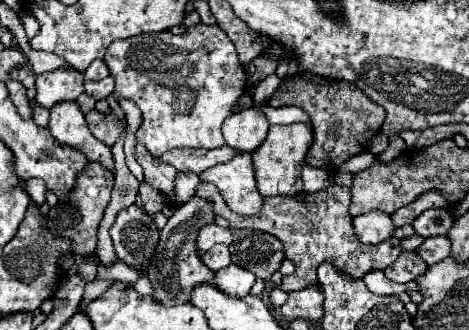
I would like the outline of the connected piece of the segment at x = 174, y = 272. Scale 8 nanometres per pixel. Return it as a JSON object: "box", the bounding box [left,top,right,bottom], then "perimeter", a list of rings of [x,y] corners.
{"box":[147,195,215,305],"perimeter":[[[197,195],[191,197],[185,205],[177,207],[173,217],[169,217],[167,225],[161,231],[161,239],[155,251],[155,257],[147,269],[147,277],[151,279],[155,293],[153,299],[157,299],[163,305],[181,305],[189,301],[189,293],[199,283],[211,283],[213,271],[201,261],[197,255],[197,233],[201,227],[211,225],[215,221],[215,211],[211,211],[211,203],[207,199],[199,199]]]}

